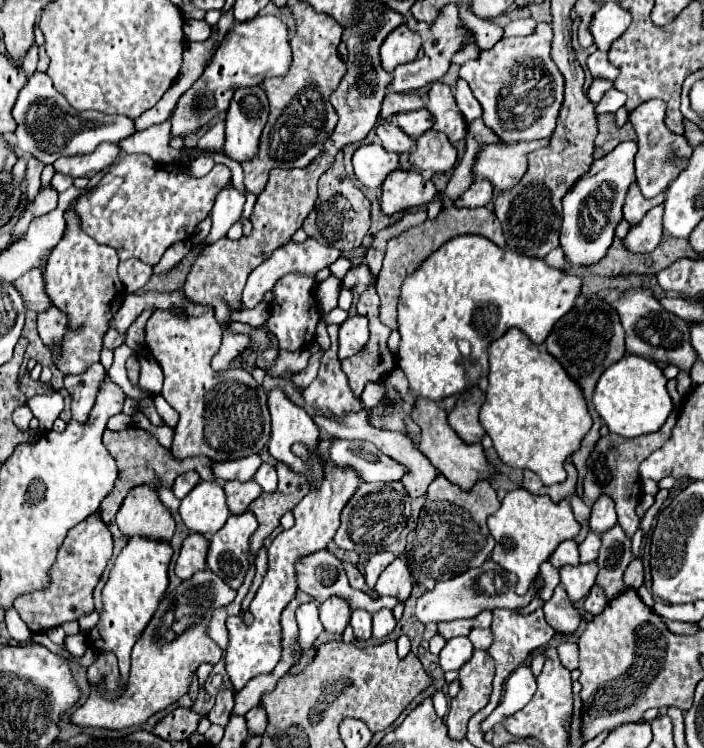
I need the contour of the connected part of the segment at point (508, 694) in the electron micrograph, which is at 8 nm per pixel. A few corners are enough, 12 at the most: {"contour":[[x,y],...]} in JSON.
{"contour":[[519,666],[505,682],[503,702],[481,724],[489,732],[505,714],[529,704],[535,678]]}

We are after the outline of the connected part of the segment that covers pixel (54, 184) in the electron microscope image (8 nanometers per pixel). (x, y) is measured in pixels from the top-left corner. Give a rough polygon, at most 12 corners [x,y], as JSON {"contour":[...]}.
{"contour":[[55,174],[51,188],[65,192],[73,186],[73,178],[65,174]]}

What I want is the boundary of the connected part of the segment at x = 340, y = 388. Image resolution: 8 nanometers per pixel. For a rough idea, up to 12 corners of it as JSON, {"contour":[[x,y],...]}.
{"contour":[[327,326],[331,352],[303,390],[315,410],[345,416],[363,410],[337,356],[337,328]]}

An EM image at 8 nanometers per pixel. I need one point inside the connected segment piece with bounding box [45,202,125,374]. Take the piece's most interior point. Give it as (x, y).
(81, 277)

